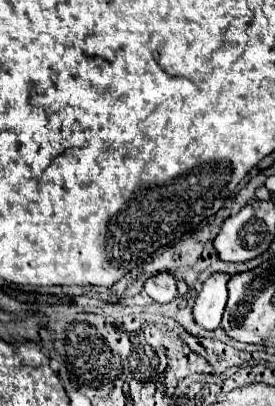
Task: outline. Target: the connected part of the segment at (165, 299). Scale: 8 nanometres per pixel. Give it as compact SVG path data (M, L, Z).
M157 273L145 281L147 295L157 303L169 303L177 297L177 279L171 273Z

